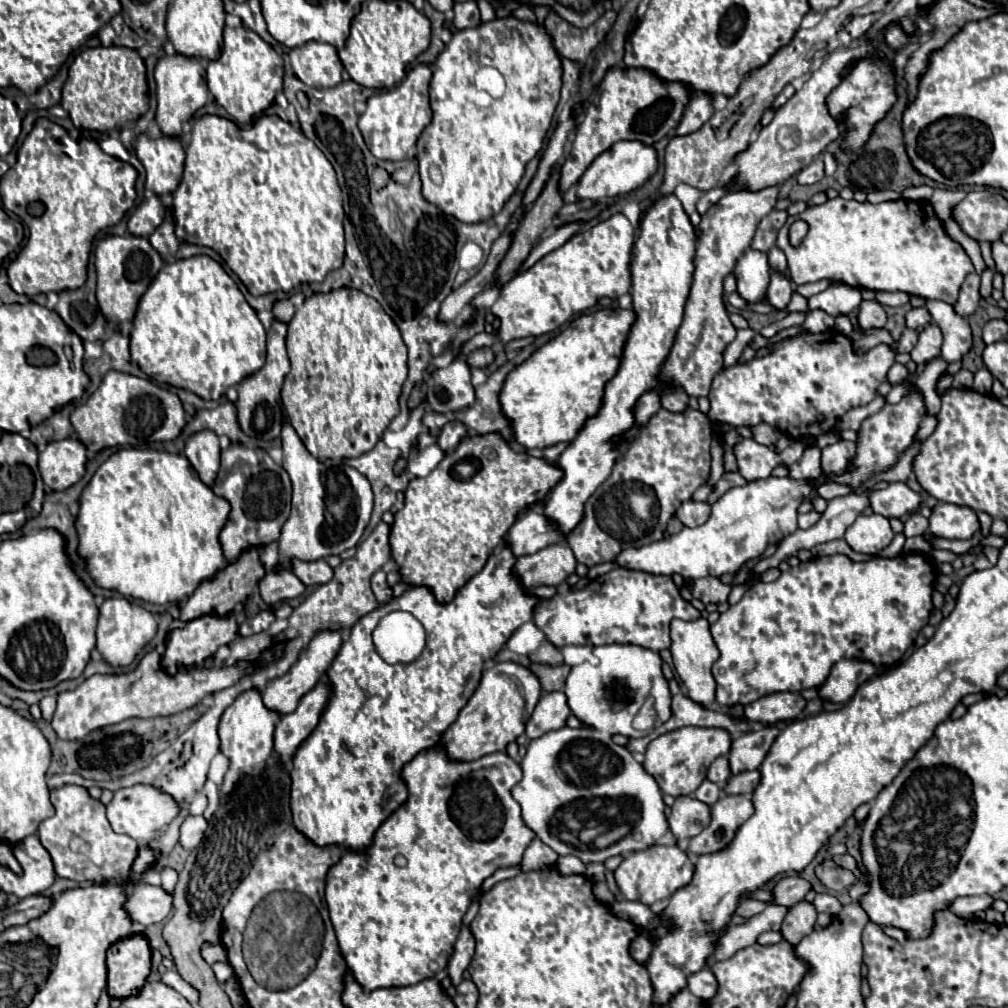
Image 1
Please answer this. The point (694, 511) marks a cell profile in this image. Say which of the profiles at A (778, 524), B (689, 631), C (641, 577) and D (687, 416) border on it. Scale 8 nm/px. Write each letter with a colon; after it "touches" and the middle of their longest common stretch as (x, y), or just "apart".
A: touches (703, 522)
B: apart
C: apart
D: touches (681, 504)

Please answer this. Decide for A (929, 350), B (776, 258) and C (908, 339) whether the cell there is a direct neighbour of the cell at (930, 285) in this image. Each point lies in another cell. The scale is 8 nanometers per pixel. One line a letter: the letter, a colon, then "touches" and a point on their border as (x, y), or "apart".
A: apart
B: touches (786, 259)
C: apart

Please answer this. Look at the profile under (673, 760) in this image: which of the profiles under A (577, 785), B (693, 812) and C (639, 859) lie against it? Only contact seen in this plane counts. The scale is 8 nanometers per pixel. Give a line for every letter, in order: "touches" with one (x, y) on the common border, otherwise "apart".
A: touches (652, 778)
B: touches (684, 794)
C: apart

